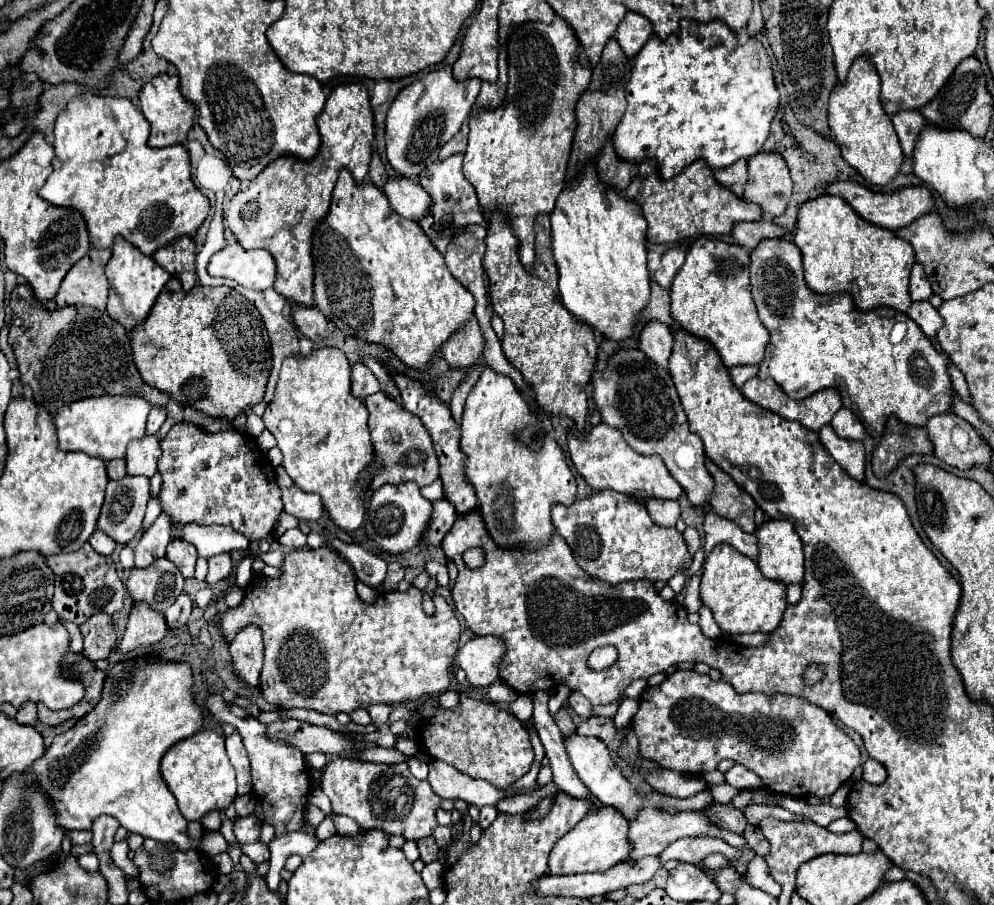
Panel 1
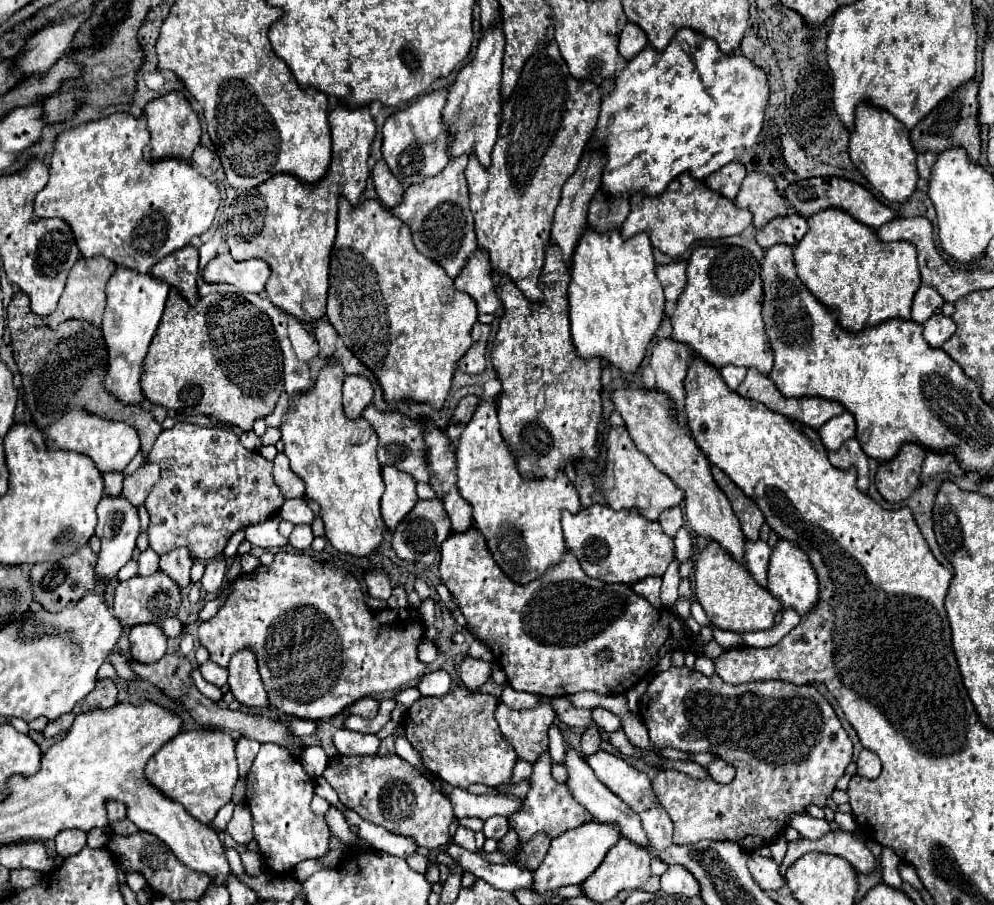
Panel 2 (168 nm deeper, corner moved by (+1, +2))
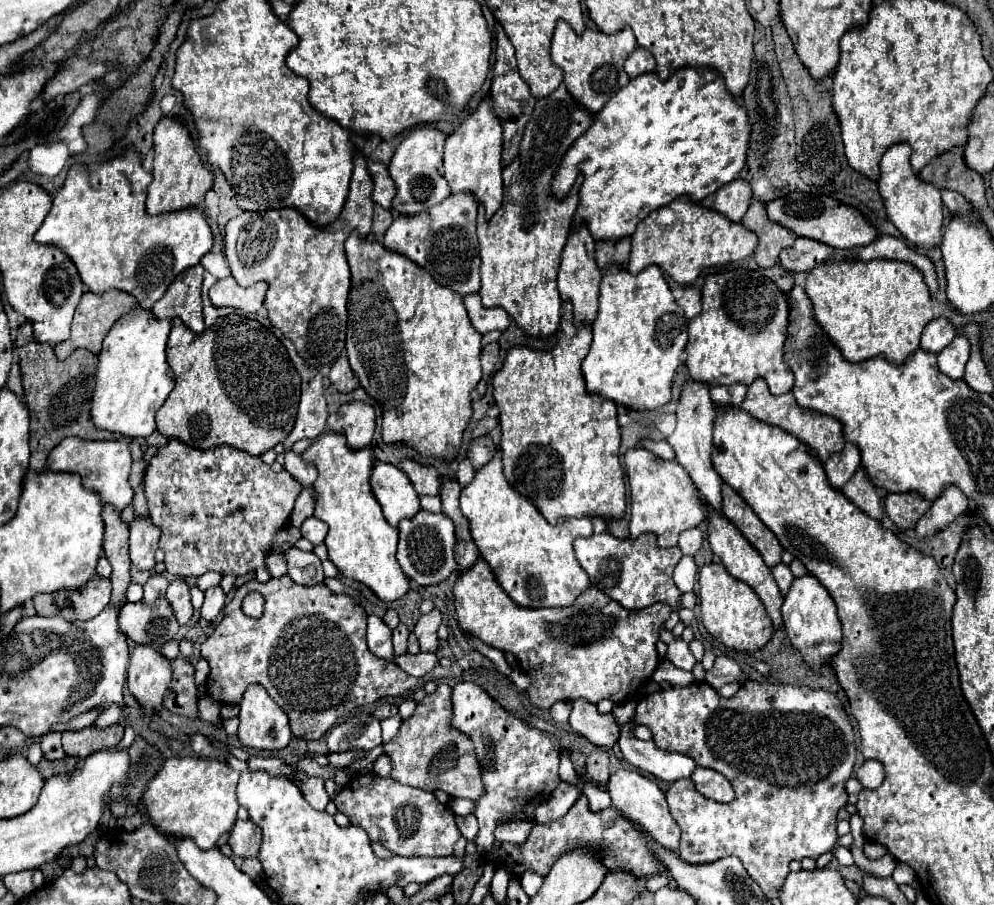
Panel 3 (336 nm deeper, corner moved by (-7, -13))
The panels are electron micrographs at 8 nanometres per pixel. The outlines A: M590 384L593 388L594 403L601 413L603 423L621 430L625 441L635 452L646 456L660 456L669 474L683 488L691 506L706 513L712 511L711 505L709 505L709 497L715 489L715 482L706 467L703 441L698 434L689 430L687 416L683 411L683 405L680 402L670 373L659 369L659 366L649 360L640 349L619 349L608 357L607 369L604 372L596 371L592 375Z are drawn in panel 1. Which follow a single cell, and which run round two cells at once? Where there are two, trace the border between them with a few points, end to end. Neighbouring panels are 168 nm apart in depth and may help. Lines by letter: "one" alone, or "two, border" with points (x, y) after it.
A: one

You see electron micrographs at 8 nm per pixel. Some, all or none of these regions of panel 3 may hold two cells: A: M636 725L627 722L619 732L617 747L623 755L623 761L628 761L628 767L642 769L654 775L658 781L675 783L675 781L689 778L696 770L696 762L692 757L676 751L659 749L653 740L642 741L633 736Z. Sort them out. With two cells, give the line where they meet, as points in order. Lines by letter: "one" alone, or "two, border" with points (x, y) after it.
A: one

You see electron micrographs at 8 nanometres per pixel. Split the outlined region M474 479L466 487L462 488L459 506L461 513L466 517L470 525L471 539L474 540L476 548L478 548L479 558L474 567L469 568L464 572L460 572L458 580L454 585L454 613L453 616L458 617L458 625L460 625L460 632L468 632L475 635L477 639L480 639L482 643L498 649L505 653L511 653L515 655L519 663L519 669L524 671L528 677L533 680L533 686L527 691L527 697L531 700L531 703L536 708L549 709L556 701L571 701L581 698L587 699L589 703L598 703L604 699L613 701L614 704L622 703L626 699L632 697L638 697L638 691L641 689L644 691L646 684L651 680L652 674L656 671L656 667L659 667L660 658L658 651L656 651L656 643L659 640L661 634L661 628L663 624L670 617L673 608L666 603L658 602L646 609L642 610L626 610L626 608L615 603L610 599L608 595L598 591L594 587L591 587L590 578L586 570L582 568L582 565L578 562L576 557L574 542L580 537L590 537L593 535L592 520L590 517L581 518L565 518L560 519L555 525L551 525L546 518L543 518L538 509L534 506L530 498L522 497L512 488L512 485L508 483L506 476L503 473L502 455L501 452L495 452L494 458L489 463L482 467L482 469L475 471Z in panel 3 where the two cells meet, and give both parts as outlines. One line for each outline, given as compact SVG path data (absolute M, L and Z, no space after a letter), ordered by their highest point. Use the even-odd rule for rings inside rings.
M499 451L495 452L494 458L485 467L475 473L472 482L462 488L459 506L462 515L469 522L471 539L478 548L479 558L484 559L485 563L490 566L496 581L513 603L530 609L571 606L576 598L582 595L582 592L591 588L588 573L578 562L574 549L574 542L577 538L593 535L591 518L565 518L551 525L538 512L530 498L522 497L508 483L503 473L502 455Z
M478 558L474 567L460 572L454 585L454 613L458 617L460 632L475 635L482 643L505 653L515 655L519 669L533 680L533 686L527 691L527 697L536 708L549 709L556 701L571 701L581 698L589 703L598 703L604 699L614 704L626 699L638 697L638 691L644 691L652 674L659 667L660 658L656 643L663 624L670 617L673 608L658 602L642 610L626 610L615 603L608 595L591 587L582 592L573 604L563 608L530 609L512 602L504 589L500 587L490 566L484 559Z

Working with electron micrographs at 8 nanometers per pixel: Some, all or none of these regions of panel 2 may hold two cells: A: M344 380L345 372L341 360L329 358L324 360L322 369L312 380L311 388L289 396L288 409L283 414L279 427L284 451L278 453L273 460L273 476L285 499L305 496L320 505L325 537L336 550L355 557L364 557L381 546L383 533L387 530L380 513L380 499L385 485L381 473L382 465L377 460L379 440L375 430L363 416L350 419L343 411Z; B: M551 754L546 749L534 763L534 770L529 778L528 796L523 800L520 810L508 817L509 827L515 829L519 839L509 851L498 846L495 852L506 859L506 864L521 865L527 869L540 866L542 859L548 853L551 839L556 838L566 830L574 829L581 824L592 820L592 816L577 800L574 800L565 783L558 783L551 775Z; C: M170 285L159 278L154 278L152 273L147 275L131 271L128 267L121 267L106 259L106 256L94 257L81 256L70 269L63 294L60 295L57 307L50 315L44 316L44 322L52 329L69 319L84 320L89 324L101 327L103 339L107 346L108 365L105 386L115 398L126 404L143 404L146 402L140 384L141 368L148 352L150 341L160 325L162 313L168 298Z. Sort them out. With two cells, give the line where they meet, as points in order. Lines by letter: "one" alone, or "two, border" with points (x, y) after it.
A: two, border (283, 453), (287, 458), (290, 469), (303, 484), (305, 495)
B: two, border (551, 838), (545, 833), (537, 832), (526, 840), (519, 839)
C: two, border (116, 265), (105, 283), (104, 293), (106, 298), (100, 322), (101, 326)

